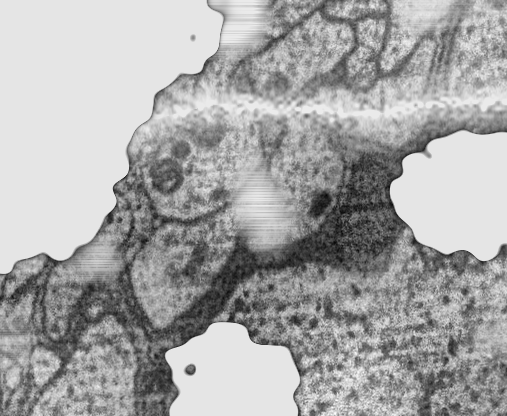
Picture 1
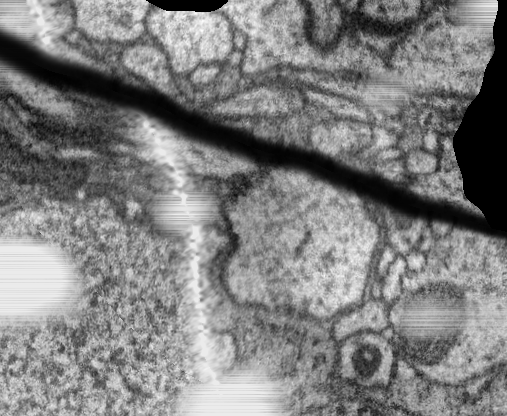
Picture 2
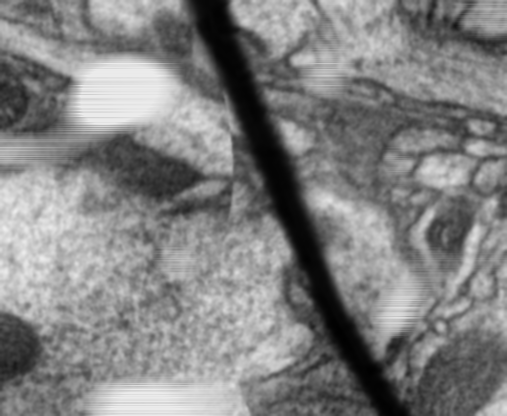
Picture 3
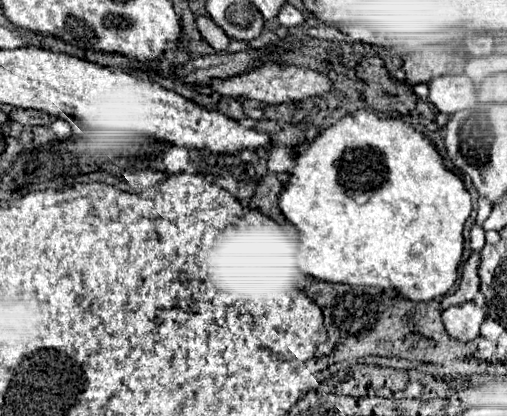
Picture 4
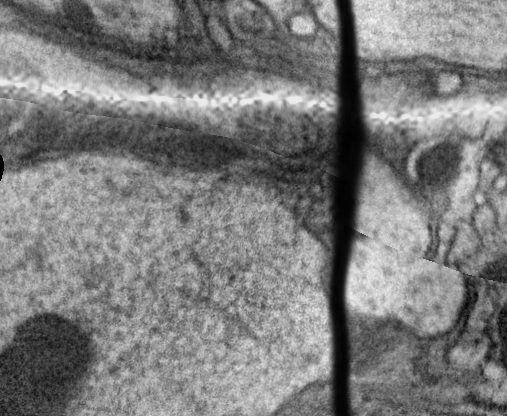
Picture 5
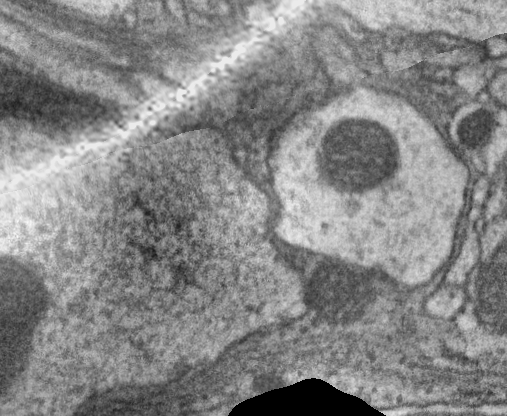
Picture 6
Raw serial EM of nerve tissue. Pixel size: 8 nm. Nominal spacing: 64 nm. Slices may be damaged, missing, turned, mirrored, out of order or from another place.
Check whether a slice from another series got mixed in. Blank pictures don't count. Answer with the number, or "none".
1

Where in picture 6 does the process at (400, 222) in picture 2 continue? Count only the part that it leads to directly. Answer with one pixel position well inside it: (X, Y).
(484, 133)

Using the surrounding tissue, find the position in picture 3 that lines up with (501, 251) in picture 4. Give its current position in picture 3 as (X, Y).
(443, 339)

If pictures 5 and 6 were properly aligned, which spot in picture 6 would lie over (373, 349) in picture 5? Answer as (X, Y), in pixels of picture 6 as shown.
(358, 300)

